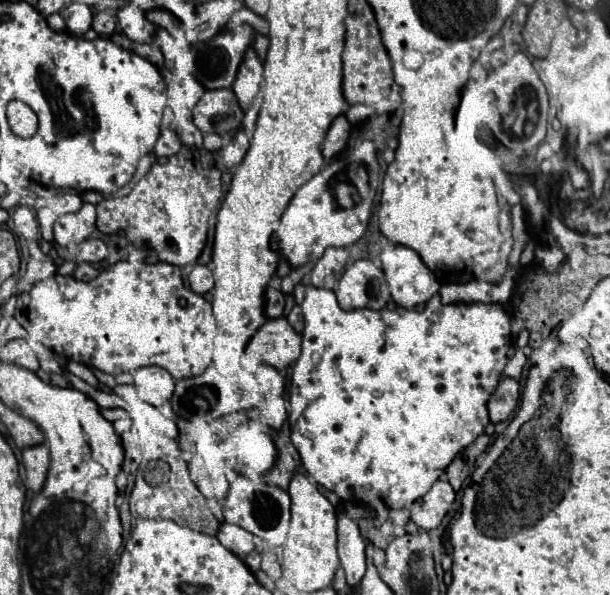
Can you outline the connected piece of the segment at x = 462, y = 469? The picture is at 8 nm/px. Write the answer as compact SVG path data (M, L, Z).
M455 456L455 460L445 470L445 478L453 486L455 492L461 490L467 474L471 474L471 462L465 462L465 458L459 458L459 456Z

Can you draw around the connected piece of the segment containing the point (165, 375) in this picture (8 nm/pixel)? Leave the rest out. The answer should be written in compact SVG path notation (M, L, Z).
M143 366L133 372L135 388L141 400L151 406L161 406L175 394L175 378L159 366Z

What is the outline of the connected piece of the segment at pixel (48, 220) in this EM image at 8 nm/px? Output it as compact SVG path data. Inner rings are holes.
M45 206L45 208L37 210L37 220L39 220L39 226L41 226L43 240L53 244L53 222L57 220L57 214L49 206Z

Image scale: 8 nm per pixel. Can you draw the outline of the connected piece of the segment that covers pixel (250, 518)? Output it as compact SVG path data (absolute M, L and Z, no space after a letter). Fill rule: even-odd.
M239 476L231 486L229 496L223 500L223 514L227 522L245 528L257 538L263 538L269 546L281 548L287 542L287 532L291 524L291 496L285 488L273 486L259 476L257 478Z

